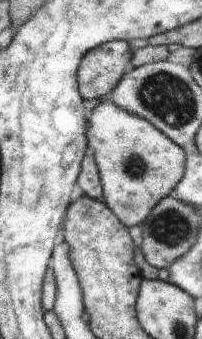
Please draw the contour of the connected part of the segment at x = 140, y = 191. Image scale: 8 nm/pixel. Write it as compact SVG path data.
M110 100L101 103L89 113L90 130L87 131L94 159L97 161L102 188L105 189L104 203L126 227L140 225L147 219L151 209L169 193L185 177L185 149L174 143L169 136L159 131L153 123L142 116L133 115L131 111L123 111L121 107Z

